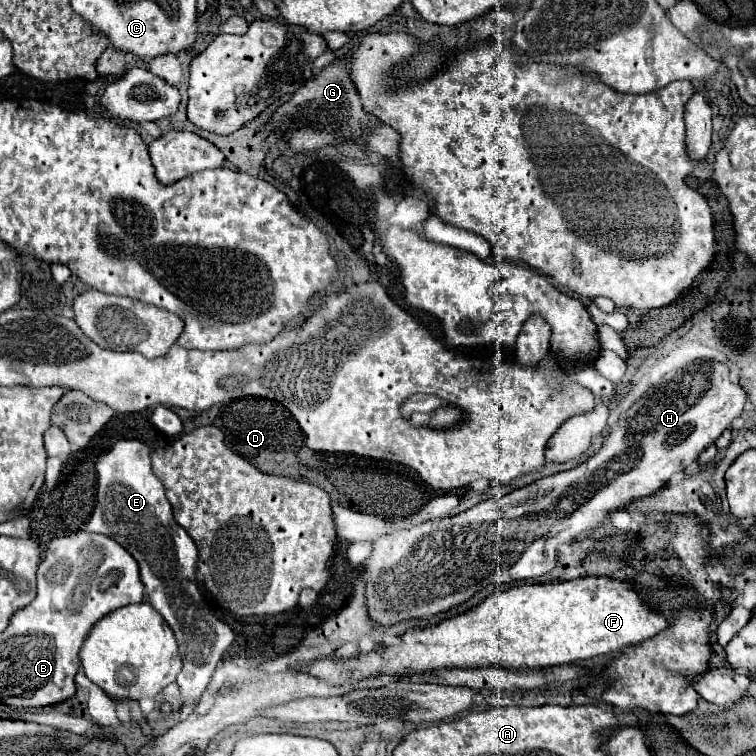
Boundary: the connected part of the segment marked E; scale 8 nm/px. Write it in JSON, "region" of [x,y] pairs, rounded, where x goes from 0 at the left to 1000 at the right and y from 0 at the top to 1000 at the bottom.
{"region":[[[151,586],[143,599],[130,604],[127,626],[130,692],[124,692],[124,702],[156,716],[183,742],[196,795],[222,821],[238,856],[241,888],[233,903],[241,911],[241,925],[243,930],[251,922],[262,927],[267,914],[275,909],[291,869],[312,843],[307,829],[294,824],[280,811],[272,798],[272,787],[259,769],[262,724],[257,721],[257,713],[230,689],[228,668],[217,655],[217,644],[206,628],[201,628],[198,594],[190,586]]]}

